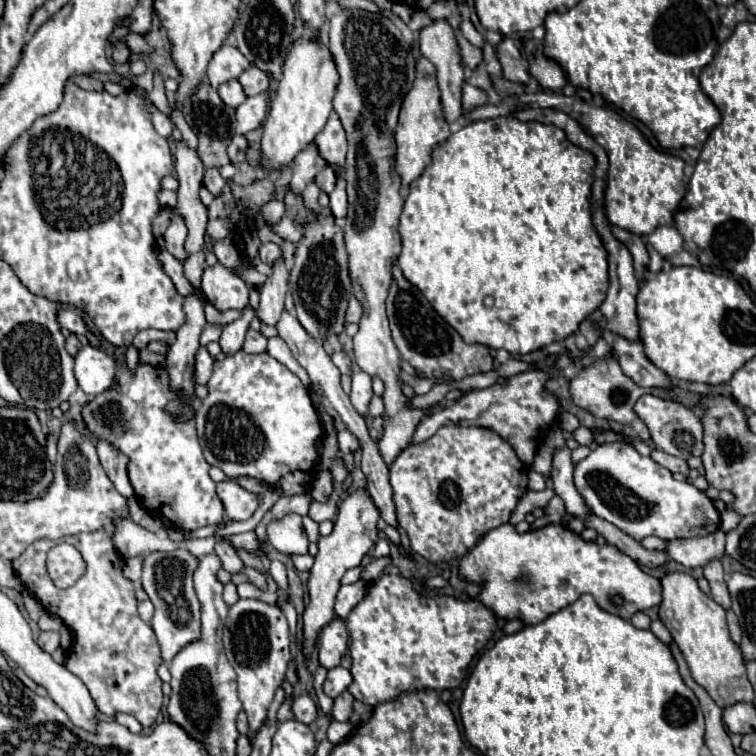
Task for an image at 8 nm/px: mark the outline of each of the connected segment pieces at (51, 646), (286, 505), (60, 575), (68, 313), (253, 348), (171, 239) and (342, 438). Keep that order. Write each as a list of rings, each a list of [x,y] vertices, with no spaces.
[[[41,632],[37,638],[37,646],[47,654],[53,654],[59,648],[59,634],[57,632]]]
[[[303,492],[303,494],[295,494],[295,496],[283,496],[267,514],[265,518],[261,520],[261,524],[255,528],[255,532],[259,534],[259,540],[265,542],[265,528],[267,528],[267,522],[271,522],[271,518],[279,518],[279,514],[289,514],[289,512],[295,512],[299,516],[305,516],[309,512],[309,504],[313,502],[315,498],[309,494],[309,492]]]
[[[57,544],[47,554],[47,570],[55,586],[67,588],[75,584],[75,578],[79,578],[79,574],[83,574],[83,562],[79,560],[79,552],[73,546]]]
[[[59,306],[59,310],[57,310],[57,322],[59,322],[61,328],[67,328],[73,334],[85,334],[89,338],[89,342],[97,346],[97,338],[89,332],[89,328],[85,326],[85,322],[81,320],[81,316],[77,312]]]
[[[249,328],[247,334],[245,334],[243,352],[247,352],[247,354],[261,354],[261,352],[265,352],[265,348],[267,348],[267,338],[261,332]]]
[[[175,216],[171,220],[171,226],[167,228],[167,232],[163,234],[165,238],[165,248],[167,252],[177,258],[179,262],[185,262],[187,260],[187,250],[185,250],[185,238],[187,238],[187,226],[183,222],[181,216]]]
[[[341,430],[339,432],[339,450],[341,454],[349,454],[355,452],[359,448],[359,440],[355,434],[351,434],[349,430]]]

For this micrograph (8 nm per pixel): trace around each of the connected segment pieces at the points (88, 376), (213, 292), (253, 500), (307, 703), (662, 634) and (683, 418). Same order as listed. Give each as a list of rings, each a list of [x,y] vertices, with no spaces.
[[[91,344],[83,346],[75,356],[75,378],[79,388],[89,396],[109,390],[115,384],[115,370],[115,360]]]
[[[219,262],[215,266],[205,266],[201,288],[207,302],[211,302],[217,310],[243,310],[249,304],[249,286],[231,268]]]
[[[223,480],[217,484],[217,496],[225,506],[225,514],[231,520],[247,520],[259,506],[259,500],[253,492],[241,488],[235,480]]]
[[[309,696],[293,698],[291,710],[293,710],[295,720],[303,722],[303,724],[311,724],[317,718],[317,706],[315,706],[315,702]]]
[[[655,620],[655,622],[651,624],[651,632],[653,632],[653,634],[655,634],[655,636],[661,640],[661,642],[665,642],[667,646],[671,646],[671,640],[673,640],[673,638],[671,638],[669,630],[667,630],[667,628],[661,624],[661,620]]]
[[[643,394],[635,402],[635,414],[647,424],[651,432],[651,440],[657,448],[665,450],[667,454],[679,456],[683,460],[691,456],[701,456],[703,452],[703,426],[701,426],[701,412],[697,408],[689,408],[685,404],[679,404],[675,400],[665,400],[661,396]]]

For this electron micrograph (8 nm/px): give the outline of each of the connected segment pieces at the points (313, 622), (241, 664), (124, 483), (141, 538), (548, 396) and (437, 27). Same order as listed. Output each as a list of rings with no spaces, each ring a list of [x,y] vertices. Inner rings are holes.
[[[357,490],[357,492],[349,494],[343,500],[343,504],[339,506],[339,514],[337,514],[337,522],[333,526],[333,532],[325,538],[319,538],[319,542],[317,542],[319,552],[315,556],[313,568],[309,570],[309,580],[307,580],[309,604],[305,606],[305,612],[303,612],[303,636],[305,636],[303,654],[305,654],[305,660],[311,658],[319,630],[335,618],[333,602],[335,602],[335,594],[341,586],[339,584],[341,576],[349,568],[359,566],[363,556],[375,544],[375,540],[377,540],[377,520],[379,520],[379,510],[371,502],[371,496],[367,494],[367,490]]]
[[[239,600],[229,608],[227,626],[223,630],[223,646],[227,660],[237,672],[239,700],[243,702],[243,710],[249,716],[249,736],[261,728],[275,690],[285,678],[287,666],[291,662],[289,642],[289,626],[279,606],[259,600]]]
[[[99,440],[97,442],[97,454],[99,460],[103,462],[103,466],[107,466],[107,474],[111,474],[111,482],[115,484],[115,488],[123,494],[123,496],[133,496],[135,490],[127,478],[127,456],[119,450],[115,450],[115,446],[109,440]]]
[[[123,518],[123,522],[115,522],[113,526],[115,532],[115,548],[123,554],[123,558],[133,558],[137,554],[147,554],[147,552],[171,552],[179,548],[177,542],[169,540],[167,536],[153,534],[139,524],[135,524],[131,518]]]
[[[527,370],[517,376],[507,378],[503,384],[493,384],[483,390],[471,390],[467,392],[461,400],[457,400],[451,406],[445,406],[443,410],[433,410],[427,414],[425,420],[419,422],[411,436],[411,444],[421,444],[429,440],[441,426],[449,424],[461,424],[461,426],[481,426],[495,430],[501,438],[505,438],[513,450],[517,452],[519,460],[527,466],[533,464],[535,456],[535,436],[541,434],[545,428],[551,428],[557,420],[557,410],[559,410],[559,400],[545,388],[547,374],[541,370]],[[527,416],[527,418],[523,418]]]
[[[431,20],[429,26],[423,26],[419,32],[419,48],[421,54],[431,60],[437,68],[437,84],[441,90],[441,104],[447,122],[455,122],[461,118],[463,108],[461,108],[461,84],[465,82],[465,66],[461,64],[461,54],[459,54],[459,44],[455,38],[455,30],[449,26],[447,20]]]

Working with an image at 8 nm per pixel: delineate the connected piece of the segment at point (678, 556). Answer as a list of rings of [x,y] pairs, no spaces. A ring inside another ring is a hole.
[[[717,530],[705,538],[691,538],[691,540],[669,540],[665,544],[665,552],[677,564],[685,568],[705,566],[713,558],[721,558],[725,554],[725,534]]]

